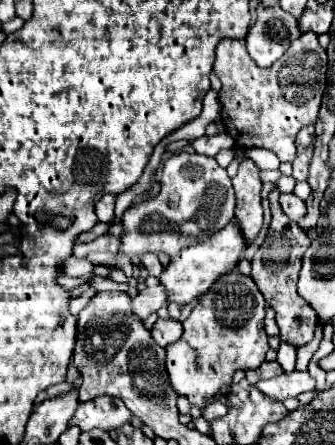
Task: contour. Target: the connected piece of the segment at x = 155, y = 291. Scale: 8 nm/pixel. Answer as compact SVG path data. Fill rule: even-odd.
M162 284L154 288L146 288L134 298L134 312L140 318L146 318L152 312L158 312L162 306L168 306L168 294Z

